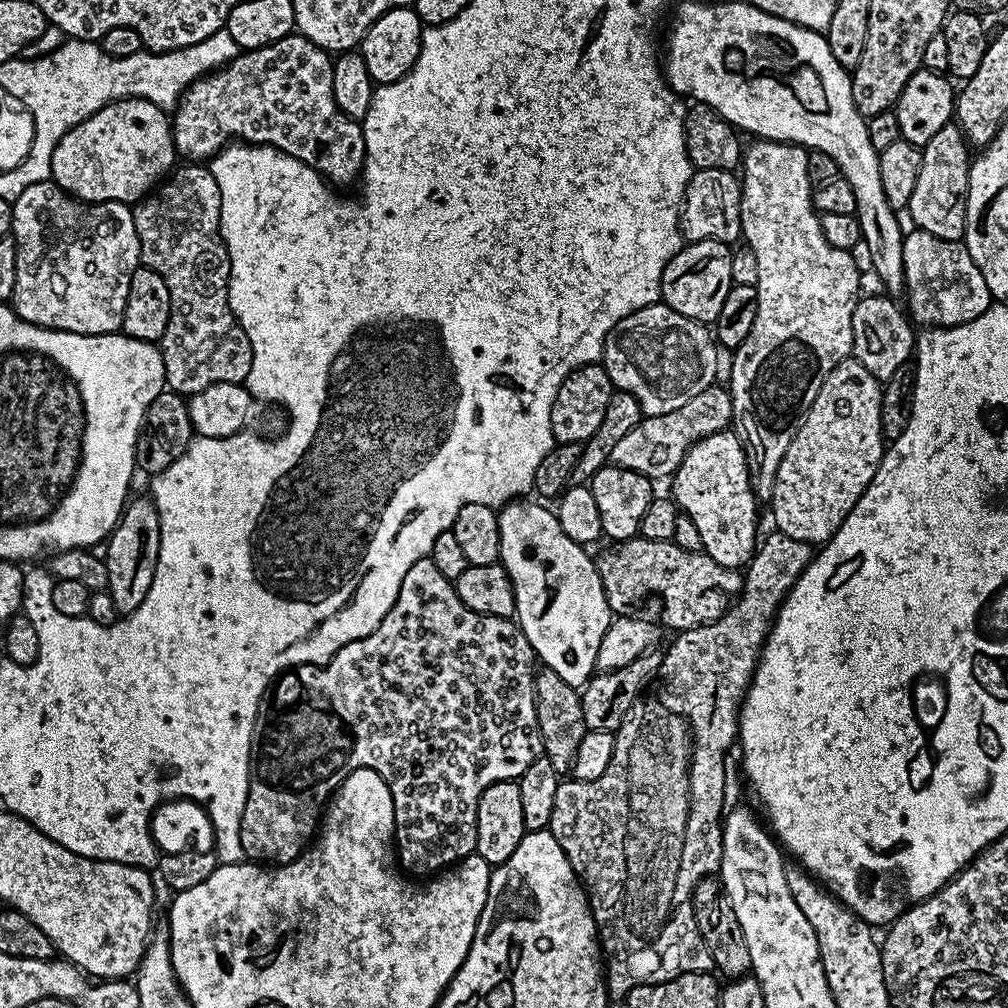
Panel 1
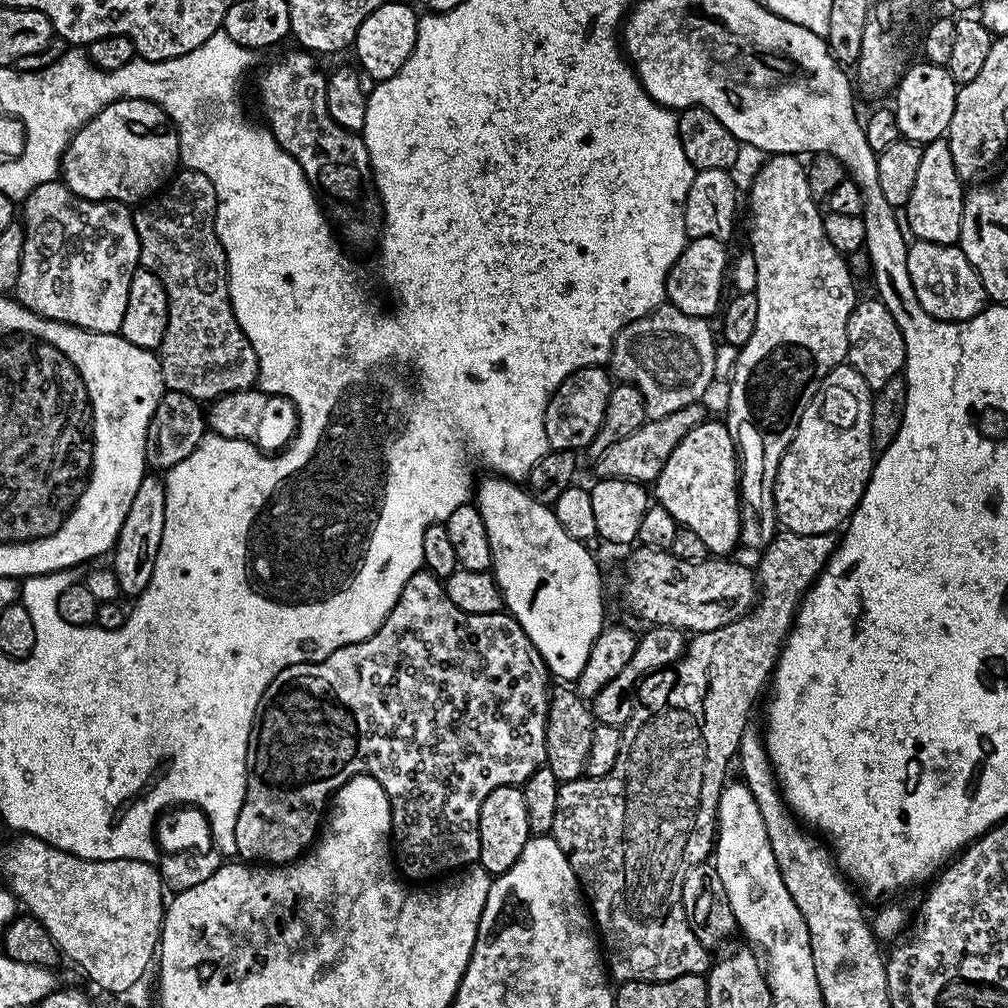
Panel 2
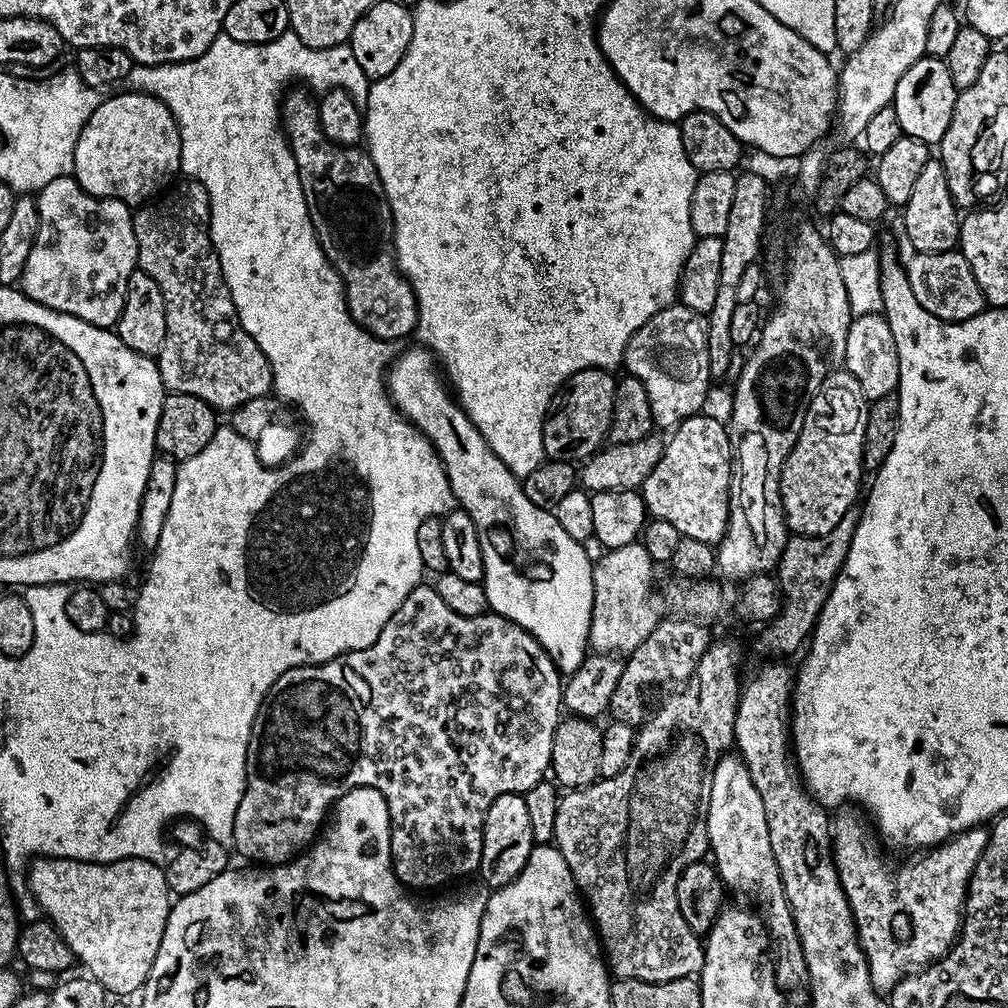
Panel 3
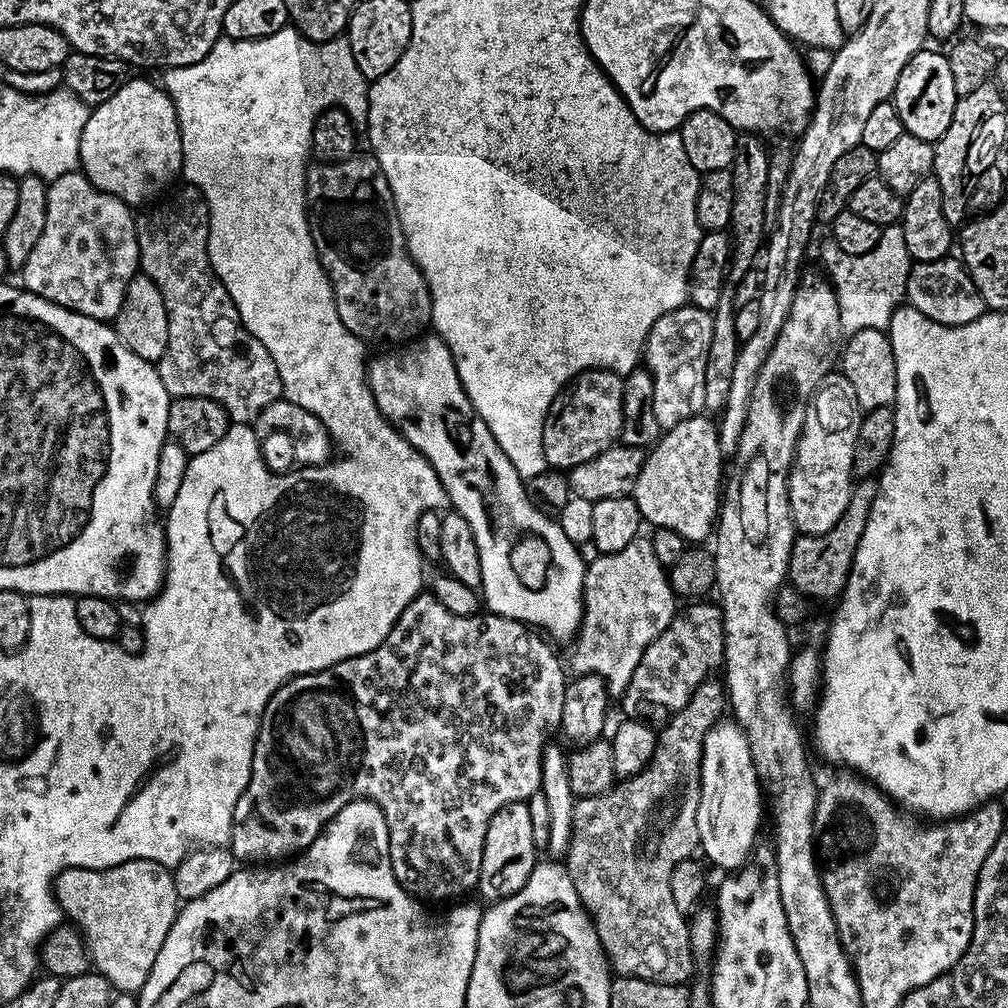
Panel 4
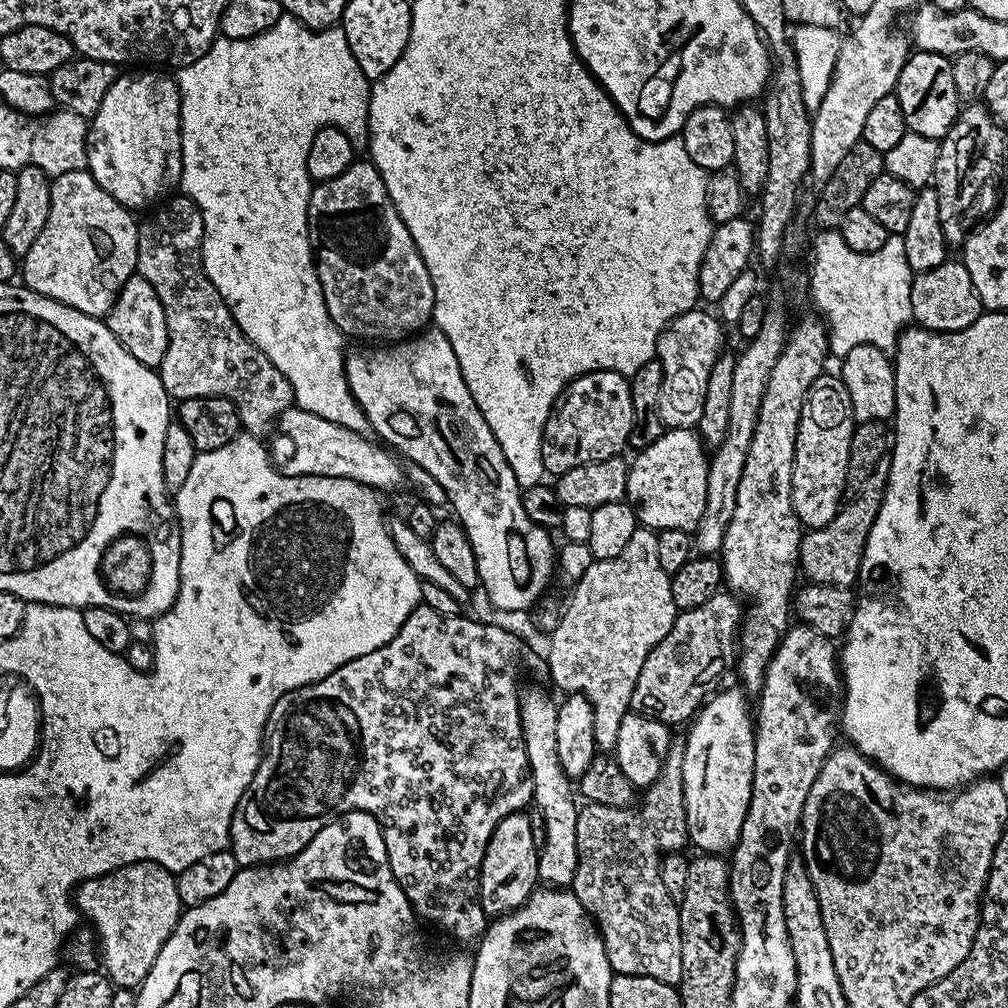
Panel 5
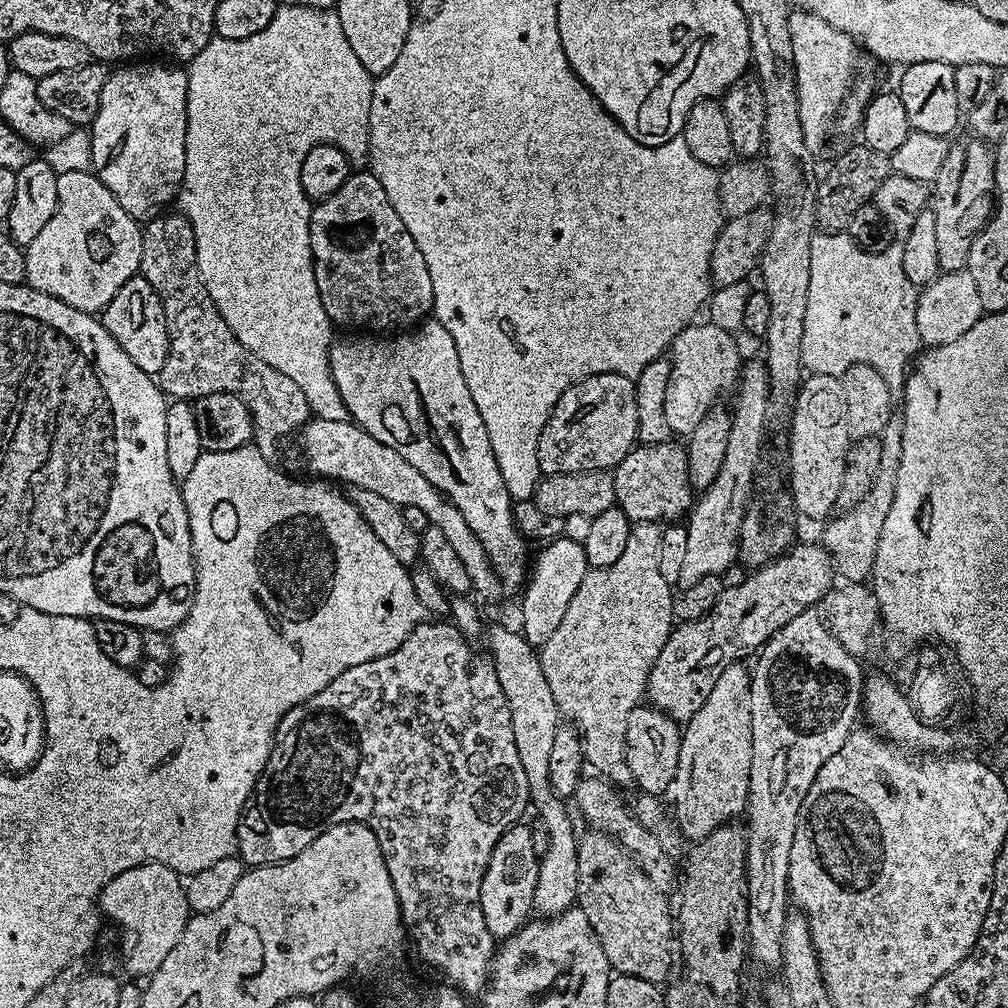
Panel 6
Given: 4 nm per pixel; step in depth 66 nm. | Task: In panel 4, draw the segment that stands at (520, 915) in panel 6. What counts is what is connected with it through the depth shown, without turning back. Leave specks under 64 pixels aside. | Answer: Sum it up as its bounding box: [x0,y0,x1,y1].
[478,803,538,902]

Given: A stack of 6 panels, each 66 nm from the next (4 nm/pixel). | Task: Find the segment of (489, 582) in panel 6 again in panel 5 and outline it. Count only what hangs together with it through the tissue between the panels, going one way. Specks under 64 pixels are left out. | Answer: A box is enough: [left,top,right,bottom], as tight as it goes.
[278,406,404,494]

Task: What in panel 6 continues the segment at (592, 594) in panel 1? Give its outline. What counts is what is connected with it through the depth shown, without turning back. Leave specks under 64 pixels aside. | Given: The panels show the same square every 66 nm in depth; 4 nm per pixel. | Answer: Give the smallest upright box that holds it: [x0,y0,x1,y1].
[328,318,530,589]

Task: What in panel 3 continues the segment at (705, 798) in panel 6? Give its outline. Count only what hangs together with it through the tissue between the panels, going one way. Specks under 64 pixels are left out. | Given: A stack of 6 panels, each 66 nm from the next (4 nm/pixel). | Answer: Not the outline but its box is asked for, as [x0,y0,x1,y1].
[706,754,808,990]

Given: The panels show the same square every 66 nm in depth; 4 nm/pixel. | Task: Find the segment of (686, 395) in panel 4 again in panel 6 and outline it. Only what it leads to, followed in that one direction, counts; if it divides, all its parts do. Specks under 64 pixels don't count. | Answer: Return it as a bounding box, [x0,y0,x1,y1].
[666,322,742,434]

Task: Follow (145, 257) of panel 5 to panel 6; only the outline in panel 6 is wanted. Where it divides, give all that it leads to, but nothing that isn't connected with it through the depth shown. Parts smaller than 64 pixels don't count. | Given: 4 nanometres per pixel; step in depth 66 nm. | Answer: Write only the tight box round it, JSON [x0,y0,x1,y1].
[139,214,310,461]

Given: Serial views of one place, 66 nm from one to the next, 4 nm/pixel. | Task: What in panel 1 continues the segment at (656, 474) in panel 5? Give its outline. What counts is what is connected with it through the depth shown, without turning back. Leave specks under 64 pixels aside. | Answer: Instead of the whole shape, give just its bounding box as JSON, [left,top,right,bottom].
[670,430,758,569]

